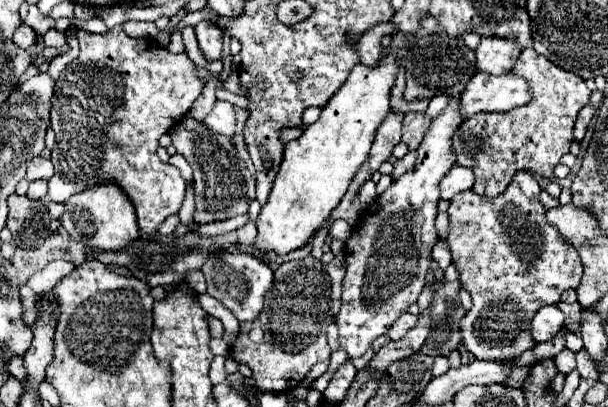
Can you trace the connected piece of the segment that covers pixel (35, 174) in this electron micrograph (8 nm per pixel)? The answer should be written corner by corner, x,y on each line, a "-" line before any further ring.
34,157
28,163
26,169
26,179
28,181
36,181
36,179
50,179
54,175
54,167
50,159
42,159
42,157

